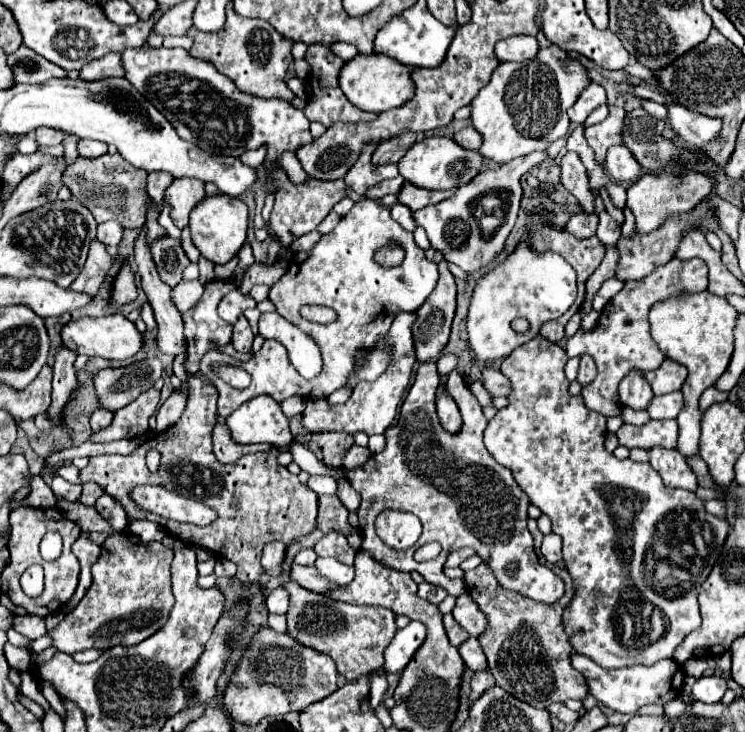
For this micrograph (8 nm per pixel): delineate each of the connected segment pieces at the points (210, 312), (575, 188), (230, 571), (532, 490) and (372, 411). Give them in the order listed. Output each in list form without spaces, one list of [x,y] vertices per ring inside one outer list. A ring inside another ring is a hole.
[[[212,280],[208,284],[204,284],[204,294],[202,298],[198,300],[196,306],[192,306],[182,318],[184,318],[184,336],[186,336],[186,372],[190,374],[198,374],[200,372],[200,360],[202,356],[210,350],[210,342],[216,342],[220,346],[228,344],[230,342],[230,336],[232,336],[232,324],[226,324],[216,308],[218,308],[218,302],[224,298],[224,294],[228,294],[230,290],[234,290],[234,284],[228,282],[228,280]]]
[[[566,152],[562,158],[562,184],[578,198],[584,212],[596,212],[594,190],[588,184],[586,168],[576,152]]]
[[[216,558],[214,573],[217,577],[233,577],[236,574],[236,565],[225,558]]]
[[[532,338],[532,342],[516,348],[504,362],[502,362],[502,374],[512,382],[512,394],[508,396],[508,406],[504,410],[498,410],[498,414],[488,422],[486,430],[484,430],[484,444],[486,444],[486,450],[506,468],[512,470],[512,476],[516,480],[516,484],[524,490],[524,494],[530,498],[530,502],[534,506],[538,506],[542,510],[542,514],[546,514],[550,520],[552,520],[552,532],[556,532],[558,536],[562,536],[564,540],[564,546],[562,546],[562,560],[566,564],[566,570],[568,574],[572,576],[572,584],[574,584],[574,598],[572,602],[568,604],[568,610],[564,610],[564,626],[568,630],[568,634],[572,634],[572,646],[576,652],[582,652],[590,658],[594,658],[594,662],[598,662],[600,666],[604,668],[624,668],[624,666],[634,666],[634,664],[654,664],[662,658],[674,658],[674,650],[676,646],[684,640],[684,636],[688,636],[692,630],[696,630],[700,626],[700,612],[698,612],[698,588],[702,586],[702,582],[706,580],[706,576],[710,574],[713,565],[718,560],[718,554],[721,552],[724,546],[724,540],[728,536],[728,522],[726,520],[720,520],[716,516],[712,516],[710,512],[706,512],[704,508],[704,502],[694,494],[694,492],[688,492],[688,490],[676,490],[676,488],[668,488],[664,486],[662,478],[658,472],[654,472],[652,466],[648,464],[638,464],[638,462],[632,462],[632,460],[616,460],[614,454],[606,452],[604,448],[604,434],[606,434],[606,416],[602,414],[596,414],[592,410],[588,410],[584,406],[584,400],[581,395],[571,395],[568,392],[569,382],[564,376],[564,364],[566,364],[568,356],[566,352],[558,346],[558,344],[552,344],[548,342],[546,338]],[[686,518],[686,524],[708,524],[712,528],[713,545],[710,547],[710,553],[705,560],[702,560],[702,566],[700,566],[700,572],[698,574],[684,574],[684,572],[690,572],[690,570],[682,570],[682,576],[686,576],[686,580],[678,580],[678,578],[672,578],[672,584],[668,584],[668,592],[656,592],[654,588],[648,586],[646,582],[646,556],[648,556],[648,542],[652,544],[654,540],[654,534],[656,534],[656,524],[670,520],[670,524],[682,524]],[[600,592],[602,596],[598,600],[594,600],[594,594]]]
[[[398,314],[392,322],[390,336],[388,340],[392,342],[392,366],[374,382],[360,382],[350,400],[340,406],[330,406],[326,400],[306,400],[306,410],[302,414],[302,424],[310,432],[366,432],[368,436],[372,434],[382,434],[394,420],[398,404],[402,402],[406,388],[410,384],[412,368],[416,362],[416,352],[414,352],[414,340],[412,340],[412,324],[416,320],[416,314]]]

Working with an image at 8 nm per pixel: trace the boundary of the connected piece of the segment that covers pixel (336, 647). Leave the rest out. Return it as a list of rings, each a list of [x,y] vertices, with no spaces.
[[[298,582],[286,584],[290,592],[288,608],[288,634],[294,634],[298,642],[318,652],[332,656],[338,672],[346,680],[356,680],[362,674],[370,674],[384,664],[384,650],[396,634],[396,614],[388,608],[376,606],[352,606],[340,600],[332,600],[324,594],[310,592]]]

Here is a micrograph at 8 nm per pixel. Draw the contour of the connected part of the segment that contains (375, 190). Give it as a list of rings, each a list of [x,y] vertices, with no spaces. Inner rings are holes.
[[[396,176],[392,180],[382,180],[382,182],[374,184],[374,186],[370,186],[368,192],[366,192],[366,196],[372,198],[372,200],[378,200],[378,198],[382,198],[386,194],[398,194],[402,184],[404,184],[404,178],[402,176]]]

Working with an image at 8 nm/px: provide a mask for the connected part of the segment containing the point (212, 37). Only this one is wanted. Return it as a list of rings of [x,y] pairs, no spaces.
[[[232,4],[228,6],[228,18],[220,32],[200,32],[198,28],[190,28],[188,36],[192,36],[194,44],[188,50],[192,58],[206,60],[216,66],[216,70],[224,76],[228,76],[238,90],[258,96],[258,98],[282,98],[292,100],[294,94],[286,86],[286,70],[292,60],[292,42],[284,40],[282,34],[276,32],[274,26],[270,26],[264,20],[254,18],[240,18],[232,10]]]

